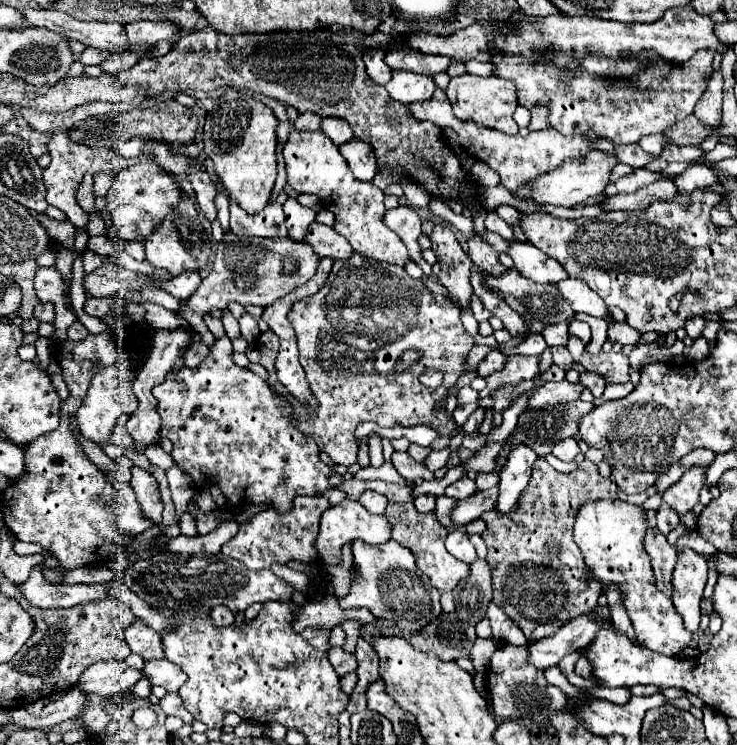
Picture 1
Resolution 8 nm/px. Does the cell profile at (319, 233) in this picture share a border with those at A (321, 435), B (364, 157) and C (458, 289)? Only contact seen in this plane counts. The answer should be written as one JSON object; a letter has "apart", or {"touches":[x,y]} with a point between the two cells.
{"A":{"touches":[344,258]},"B":"apart","C":"apart"}

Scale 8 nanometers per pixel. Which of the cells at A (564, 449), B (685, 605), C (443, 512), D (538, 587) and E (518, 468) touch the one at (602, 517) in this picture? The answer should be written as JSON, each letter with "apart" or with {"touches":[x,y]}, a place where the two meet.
{"A":"apart","B":{"touches":[679,615]},"C":"apart","D":{"touches":[578,545]},"E":"apart"}

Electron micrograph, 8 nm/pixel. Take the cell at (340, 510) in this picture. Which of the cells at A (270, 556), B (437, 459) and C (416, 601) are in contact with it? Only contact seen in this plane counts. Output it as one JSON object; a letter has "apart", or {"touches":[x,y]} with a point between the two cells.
{"A":{"touches":[318,531]},"B":"apart","C":{"touches":[369,542]}}

